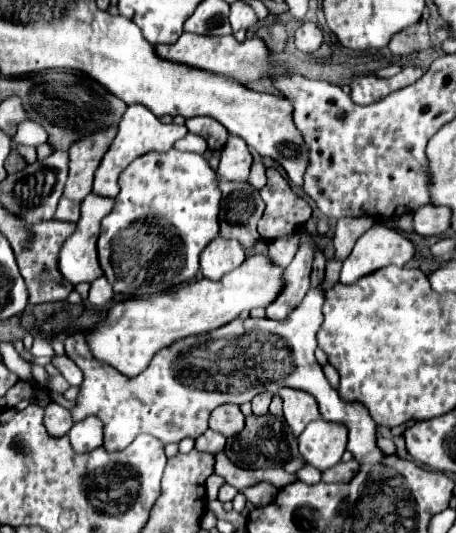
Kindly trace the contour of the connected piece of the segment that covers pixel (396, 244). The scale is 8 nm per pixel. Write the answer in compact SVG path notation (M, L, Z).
M376 223L356 241L350 257L342 265L340 281L348 285L386 265L402 267L414 255L416 247L408 237L384 223Z

